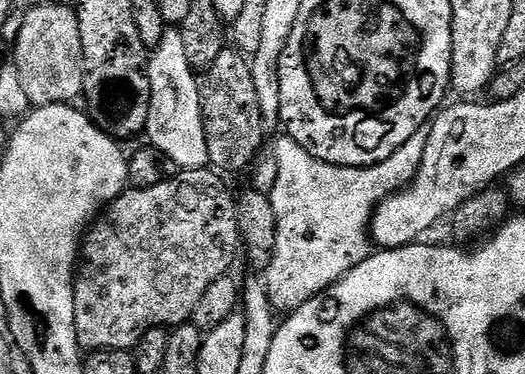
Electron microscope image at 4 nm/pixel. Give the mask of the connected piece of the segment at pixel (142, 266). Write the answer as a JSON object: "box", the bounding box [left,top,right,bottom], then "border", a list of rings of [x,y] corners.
{"box":[73,169,239,352],"border":[[[212,169],[204,170],[181,170],[174,173],[167,180],[155,184],[151,188],[126,189],[124,194],[104,207],[103,213],[88,227],[83,238],[83,245],[79,250],[79,269],[75,274],[73,284],[73,295],[75,296],[75,332],[77,333],[77,344],[82,351],[92,352],[94,350],[128,350],[132,351],[137,341],[144,336],[148,330],[154,328],[172,328],[188,323],[195,312],[195,304],[203,298],[203,292],[215,284],[215,280],[226,277],[230,273],[229,265],[239,250],[239,231],[237,228],[237,204],[235,194],[225,187],[225,182],[220,173]]]}

